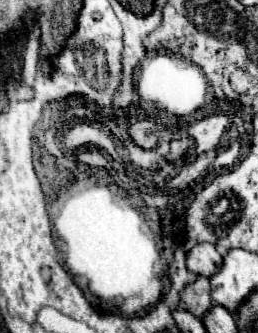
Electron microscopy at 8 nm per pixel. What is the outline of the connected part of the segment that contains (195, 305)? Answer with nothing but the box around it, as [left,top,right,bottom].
[181,276,211,316]

